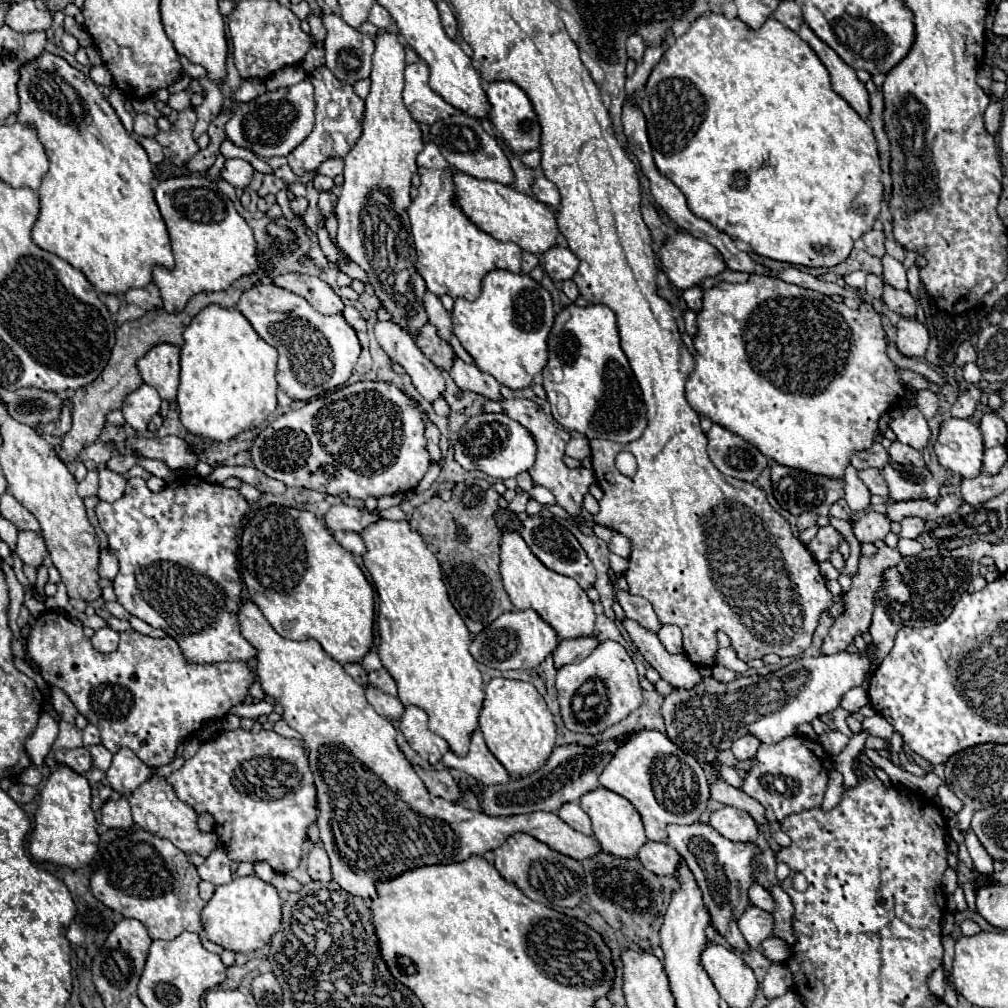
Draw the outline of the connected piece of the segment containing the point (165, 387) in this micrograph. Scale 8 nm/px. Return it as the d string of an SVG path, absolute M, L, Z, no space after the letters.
M157 344L137 360L137 370L145 384L153 386L163 400L175 400L179 386L179 348Z

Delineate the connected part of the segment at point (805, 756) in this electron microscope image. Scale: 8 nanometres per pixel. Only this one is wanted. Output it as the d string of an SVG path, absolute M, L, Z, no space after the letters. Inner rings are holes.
M795 734L779 744L759 746L753 768L745 776L741 790L765 806L769 822L781 822L789 814L799 814L801 810L821 806L829 782L827 768L833 768L831 754L825 752L819 742Z

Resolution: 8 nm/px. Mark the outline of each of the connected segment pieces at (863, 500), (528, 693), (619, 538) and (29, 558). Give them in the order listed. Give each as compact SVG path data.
M849 466L845 470L845 500L849 504L851 510L865 510L869 506L871 500L871 492L867 490L867 486L861 482L861 478L857 476L857 470L853 466Z
M493 678L485 686L485 702L479 716L479 726L489 750L509 770L509 774L513 774L513 778L539 770L555 748L553 716L543 696L529 682Z
M615 532L613 538L611 538L611 542L609 542L609 550L615 552L615 554L619 554L619 556L623 556L623 558L627 558L629 552L631 552L631 542L629 542L627 536Z
M23 530L19 532L15 552L23 560L23 564L39 568L47 556L47 546L45 546L45 540L37 532Z

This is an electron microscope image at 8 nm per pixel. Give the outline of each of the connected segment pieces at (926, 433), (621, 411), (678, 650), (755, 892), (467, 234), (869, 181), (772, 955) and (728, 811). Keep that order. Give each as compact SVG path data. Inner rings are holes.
M911 406L909 410L905 410L905 414L901 418L891 420L889 426L897 434L897 440L901 444L907 444L915 450L923 450L929 444L931 430L927 426L925 416L919 412L917 406Z
M571 304L555 318L547 344L549 362L543 368L543 388L547 392L553 418L563 428L577 430L589 440L603 438L619 444L639 440L647 428L647 410L629 360L621 350L613 310L601 304L591 304L587 308ZM553 372L561 372L559 380L555 380ZM559 396L569 400L569 412L565 416L557 412Z
M661 626L661 630L657 632L657 636L659 636L661 644L667 648L669 654L683 654L679 626Z
M755 884L755 886L749 888L749 900L751 900L753 906L757 906L757 908L761 908L761 910L769 910L769 912L775 910L775 900L773 900L771 892L765 890L765 888L759 886L759 884Z
M427 140L427 146L417 156L419 168L419 196L409 206L411 232L415 238L417 258L421 264L421 276L433 294L449 294L453 298L477 300L481 294L481 280L487 272L503 268L509 272L521 272L521 248L515 242L501 242L481 228L477 228L455 204L455 168L441 156L437 146Z
M703 14L691 24L687 34L673 40L663 58L651 70L645 90L641 92L639 106L647 118L649 142L659 172L685 194L687 206L695 216L711 222L731 238L749 244L755 254L801 266L837 266L849 256L849 252L853 250L853 242L873 228L883 200L881 166L873 128L849 106L847 100L833 92L829 72L811 50L811 46L803 42L793 30L785 30L785 26L781 26L781 22L777 22L775 18L767 18L765 24L755 32L739 18L725 18L723 14Z
M775 936L767 938L765 942L761 942L761 948L771 962L785 962L789 958L789 946L781 938L775 938Z
M725 806L711 814L709 824L725 838L733 842L753 842L757 838L757 822L743 810Z

